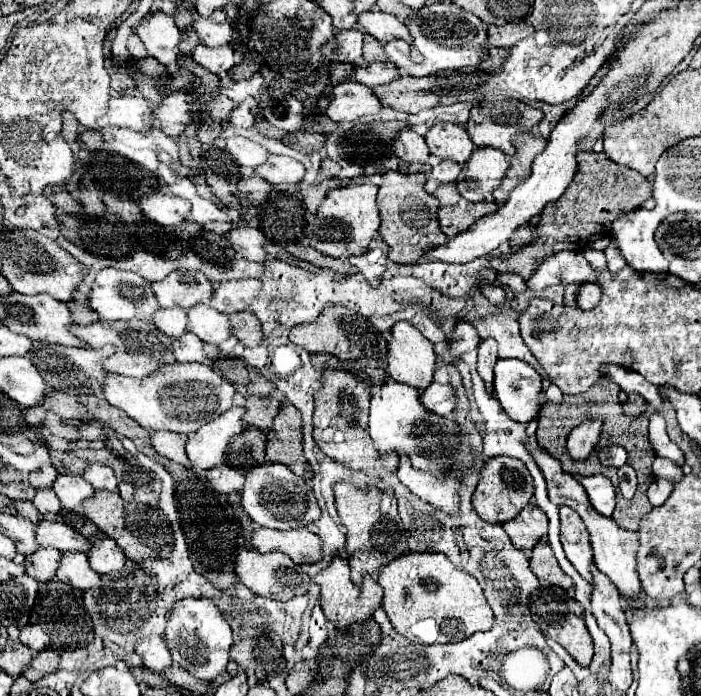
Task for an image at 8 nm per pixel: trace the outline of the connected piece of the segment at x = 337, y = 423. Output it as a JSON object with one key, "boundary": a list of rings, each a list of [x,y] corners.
{"boundary":[[[323,370],[321,388],[315,390],[315,412],[313,412],[313,440],[317,446],[331,456],[333,460],[341,462],[343,466],[353,468],[355,472],[365,472],[371,480],[383,478],[389,472],[397,470],[397,454],[387,452],[379,454],[375,450],[371,436],[367,434],[367,416],[369,416],[369,400],[371,400],[371,382],[359,380],[349,370]]]}

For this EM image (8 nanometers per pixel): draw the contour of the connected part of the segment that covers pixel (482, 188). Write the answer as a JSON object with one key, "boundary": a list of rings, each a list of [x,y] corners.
{"boundary":[[[475,148],[457,178],[457,190],[467,200],[485,200],[503,180],[509,158],[495,148]]]}

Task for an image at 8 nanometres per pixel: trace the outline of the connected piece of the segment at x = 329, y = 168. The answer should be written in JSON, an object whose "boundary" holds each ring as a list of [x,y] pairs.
{"boundary":[[[328,158],[323,159],[321,168],[318,173],[316,184],[321,183],[323,180],[329,180],[336,177],[336,174],[341,170],[341,167],[335,161],[329,160]]]}

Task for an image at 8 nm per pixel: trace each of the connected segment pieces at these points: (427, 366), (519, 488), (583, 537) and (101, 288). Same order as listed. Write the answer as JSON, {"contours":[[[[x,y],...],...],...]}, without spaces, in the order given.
{"contours":[[[[397,322],[387,340],[387,372],[395,382],[427,388],[433,380],[433,344],[411,324]]],[[[495,456],[481,466],[479,484],[473,496],[473,508],[485,522],[501,524],[515,518],[521,512],[521,508],[529,504],[531,496],[533,496],[533,478],[529,476],[525,464],[509,456]]],[[[559,506],[559,520],[561,520],[561,544],[565,550],[565,556],[569,558],[569,562],[575,566],[575,570],[585,578],[591,580],[591,542],[589,542],[589,534],[579,518],[579,514],[575,514],[571,508],[567,506]]],[[[103,268],[97,272],[95,282],[91,284],[91,294],[87,296],[89,308],[93,312],[97,312],[97,316],[101,320],[143,320],[143,322],[151,322],[151,316],[155,310],[159,310],[157,298],[149,286],[147,280],[143,280],[139,274],[135,272],[125,272],[125,270],[117,270],[117,268]]]]}

